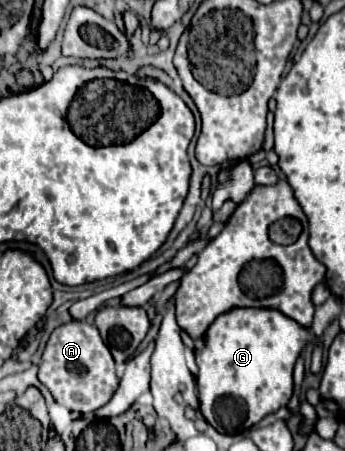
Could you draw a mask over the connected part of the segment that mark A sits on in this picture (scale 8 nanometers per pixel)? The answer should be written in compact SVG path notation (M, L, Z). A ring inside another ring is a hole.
M76 320L58 326L50 334L42 352L38 380L50 390L56 404L82 414L102 408L118 388L118 378L114 374L114 358L108 346L102 342L98 328L94 324Z

